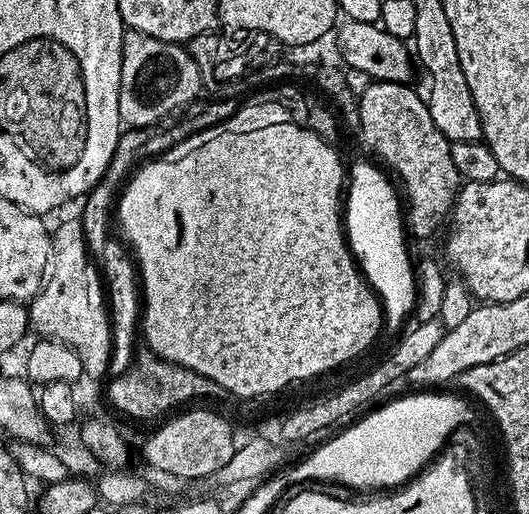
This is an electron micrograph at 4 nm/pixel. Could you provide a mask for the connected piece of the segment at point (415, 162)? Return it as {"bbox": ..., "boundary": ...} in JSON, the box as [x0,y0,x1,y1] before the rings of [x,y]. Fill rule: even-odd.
{"bbox":[357,80,460,240],"boundary":[[[380,80],[371,82],[362,96],[357,97],[360,136],[379,156],[377,159],[387,169],[394,168],[393,175],[402,179],[406,187],[404,200],[408,205],[404,216],[405,227],[413,239],[415,236],[418,240],[426,240],[436,235],[438,227],[441,224],[443,227],[453,213],[460,177],[452,162],[451,142],[436,128],[425,99],[421,95],[418,97],[412,89],[410,84]]]}

